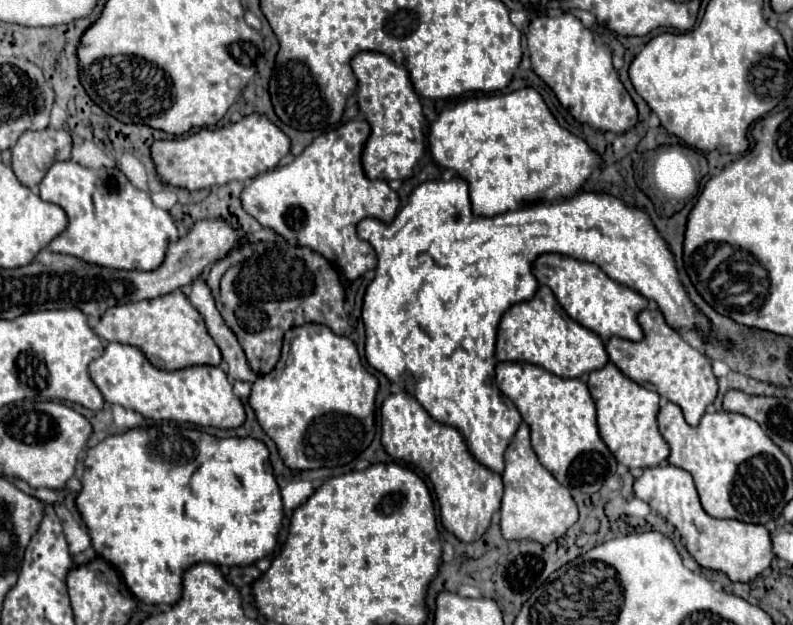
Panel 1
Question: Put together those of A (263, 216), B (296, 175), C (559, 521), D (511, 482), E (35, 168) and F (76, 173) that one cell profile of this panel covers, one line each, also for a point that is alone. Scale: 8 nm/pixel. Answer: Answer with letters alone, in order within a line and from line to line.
A B
C D
E
F

